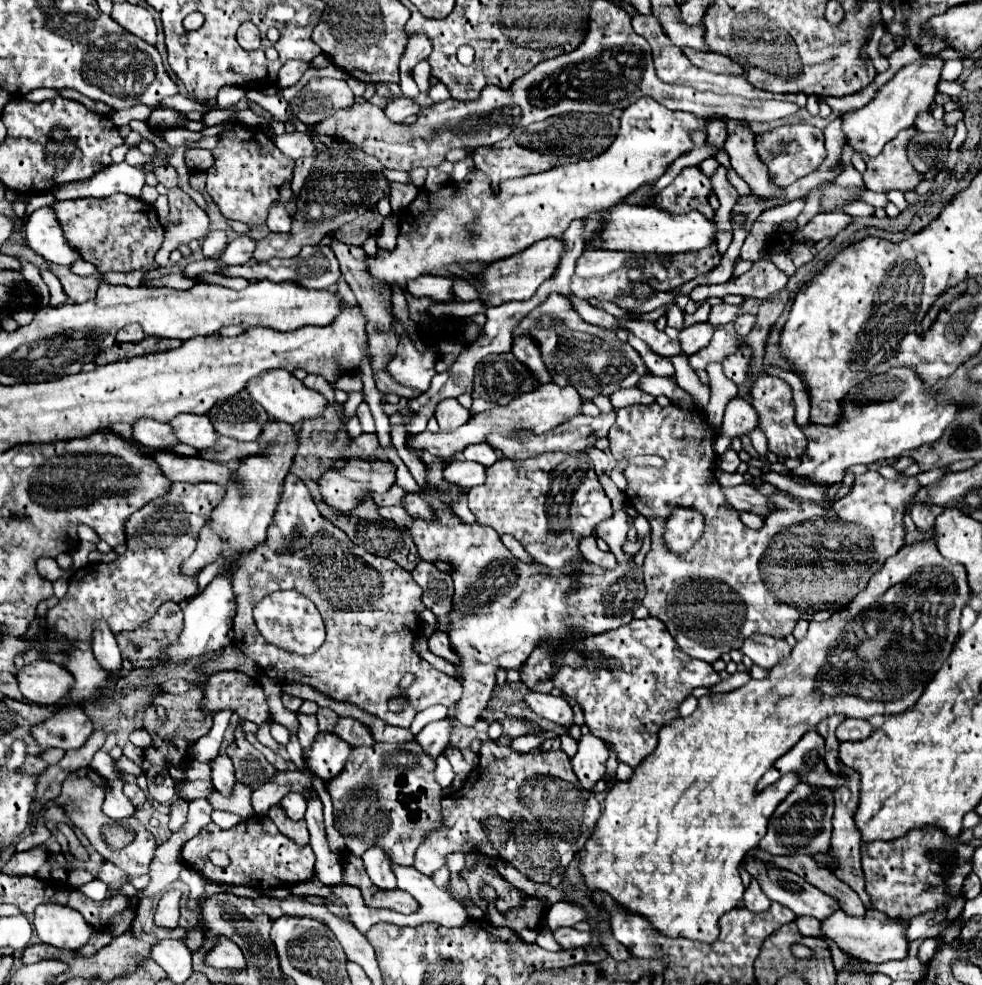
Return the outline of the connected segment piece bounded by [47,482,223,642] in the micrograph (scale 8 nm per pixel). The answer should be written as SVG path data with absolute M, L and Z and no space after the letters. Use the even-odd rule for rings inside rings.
M177 482L171 484L161 498L155 498L153 502L131 514L125 522L127 552L117 556L115 562L89 564L85 568L79 568L69 578L67 594L55 608L47 612L49 630L57 630L73 642L91 642L93 620L107 622L113 634L135 630L137 626L141 626L141 622L147 622L167 600L181 602L183 598L191 598L197 592L197 578L181 576L179 566L183 558L193 554L199 530L205 526L211 510L221 502L221 498L223 488L217 484ZM157 542L163 542L163 548L159 548Z

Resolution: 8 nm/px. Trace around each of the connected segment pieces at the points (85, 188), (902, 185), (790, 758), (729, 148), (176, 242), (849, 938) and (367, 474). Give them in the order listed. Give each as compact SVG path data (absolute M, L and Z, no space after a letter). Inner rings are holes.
M127 162L121 164L111 164L105 170L101 170L97 176L83 180L83 182L73 182L65 186L57 186L53 192L59 200L63 198L107 198L121 192L129 194L131 198L141 196L141 188L145 184L145 168L135 168L129 166Z
M903 130L877 154L877 158L863 158L867 170L863 174L863 182L873 192L909 192L915 190L921 182L921 174L913 168L907 158L907 146L913 140L915 130Z
M807 732L801 742L797 742L785 756L781 756L771 768L777 768L777 774L799 774L799 780L815 788L837 788L845 784L845 778L833 776L827 770L823 760L825 740L817 732Z
M737 124L735 130L727 132L725 152L729 154L731 168L751 186L757 196L769 196L771 192L781 192L773 186L767 166L755 154L755 134L747 124Z
M171 188L169 194L169 222L165 226L165 242L157 252L157 264L167 266L167 258L181 244L203 240L209 234L209 216L195 204L181 188Z
M837 910L831 918L823 920L823 934L825 938L833 940L845 954L863 958L873 964L883 964L889 960L903 960L907 956L907 926L901 926L901 922L893 922L893 918L885 918L879 910L869 910L865 918L849 916L841 910Z
M353 456L345 468L331 470L331 480L327 480L329 486L323 486L323 502L331 506L339 514L349 514L359 504L363 504L367 498L371 498L373 492L383 494L395 484L395 466L389 460L379 458L365 458L365 456ZM349 470L349 472L343 472Z

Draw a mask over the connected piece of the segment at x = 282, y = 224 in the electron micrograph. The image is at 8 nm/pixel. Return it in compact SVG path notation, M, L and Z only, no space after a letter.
M291 186L283 188L279 202L269 212L269 218L267 218L269 232L289 232L291 230L291 218L285 212L285 202L289 200L289 196L291 196Z

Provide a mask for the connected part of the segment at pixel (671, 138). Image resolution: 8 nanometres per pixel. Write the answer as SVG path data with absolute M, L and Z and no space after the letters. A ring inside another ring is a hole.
M641 98L629 108L623 110L621 116L621 128L611 144L611 148L593 160L579 160L573 164L563 164L547 172L529 174L523 178L511 178L503 180L499 184L499 194L491 190L491 180L481 170L471 170L463 182L449 182L439 192L421 192L415 202L407 208L407 212L399 220L399 238L397 248L393 252L379 250L375 258L367 258L369 272L375 278L383 278L389 284L399 282L405 286L407 280L419 278L423 274L433 274L443 266L457 266L457 264L489 264L507 256L513 256L531 244L545 240L545 238L561 238L563 232L569 228L571 220L583 220L593 210L603 210L609 206L615 206L621 202L621 198L627 198L633 194L633 190L639 190L645 186L645 182L655 182L661 178L667 168L677 160L681 154L693 148L689 130L705 130L707 120L697 118L689 112L669 110L655 102L653 98Z

